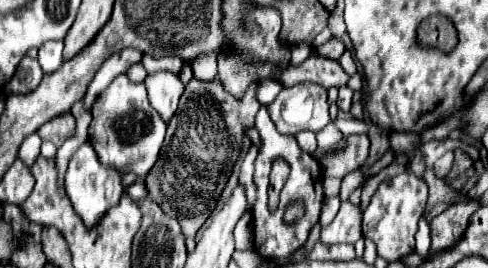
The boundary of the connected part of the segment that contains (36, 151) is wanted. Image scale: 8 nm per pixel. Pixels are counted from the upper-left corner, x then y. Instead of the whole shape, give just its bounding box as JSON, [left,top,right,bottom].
[18,133,40,167]

